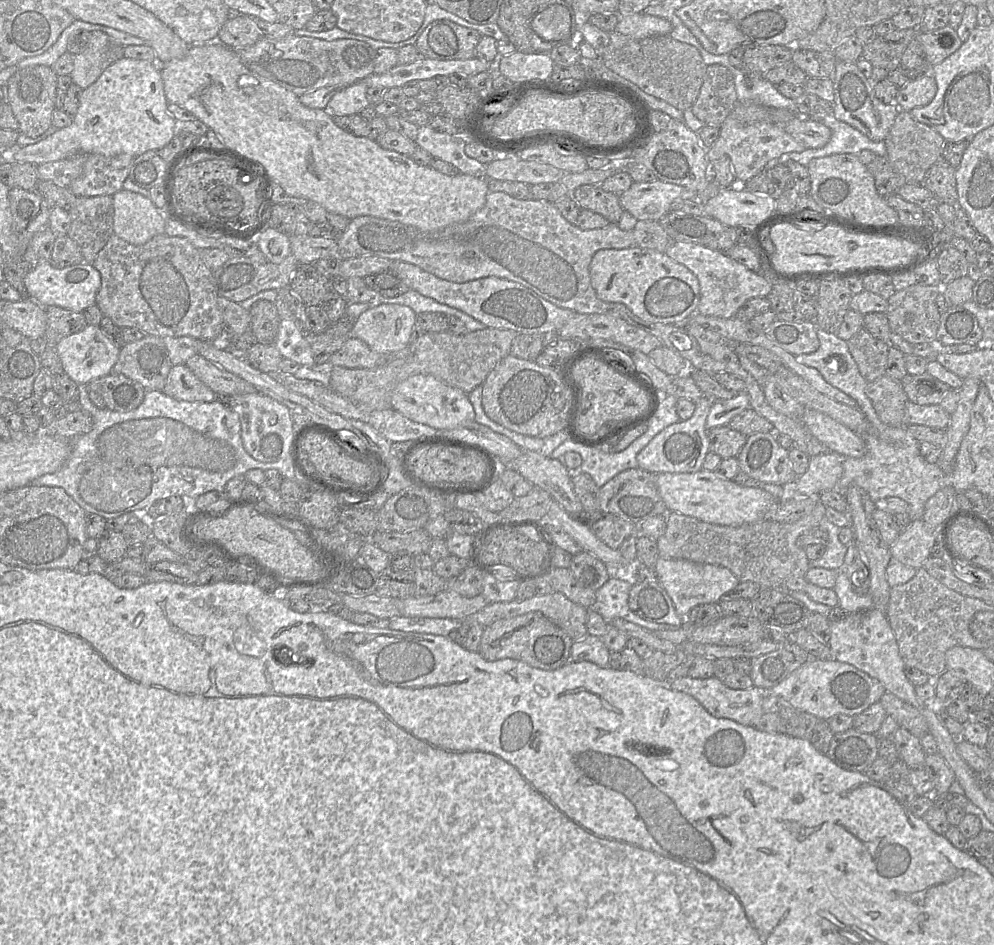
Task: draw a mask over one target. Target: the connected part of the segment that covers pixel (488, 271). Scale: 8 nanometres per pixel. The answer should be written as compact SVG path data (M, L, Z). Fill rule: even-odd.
M489 192L484 206L463 223L453 224L435 232L424 232L397 221L374 216L358 216L350 220L347 229L337 239L337 243L339 260L360 256L379 256L391 261L404 261L414 264L438 278L456 283L494 276L520 283L557 307L569 309L575 313L617 316L628 324L657 337L663 346L685 359L691 370L702 370L712 376L720 372L726 372L741 377L745 381L745 392L749 397L750 408L767 419L773 425L776 434L789 436L793 440L794 446L806 453L806 427L804 423L774 410L768 404L759 383L739 363L723 364L703 353L695 338L686 331L683 323L647 323L635 316L624 304L605 302L596 296L589 273L589 265L593 255L601 249L637 247L635 246L633 231L623 231L617 226L617 223L609 223L602 228L582 230L569 223L554 203L541 200L520 200L504 192Z

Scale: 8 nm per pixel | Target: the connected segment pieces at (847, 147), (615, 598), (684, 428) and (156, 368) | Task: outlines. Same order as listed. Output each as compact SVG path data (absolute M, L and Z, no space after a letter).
M833 114L826 116L822 123L831 130L829 142L822 148L806 148L802 152L791 152L786 159L794 160L807 167L814 158L834 154L858 154L870 150L876 155L886 156L884 141L872 141L851 125L838 120Z
M629 576L609 578L609 580L596 591L596 601L593 605L603 619L609 624L614 619L623 619L650 631L675 630L677 627L646 621L631 611L628 605L629 591L632 579Z
M703 396L695 402L693 415L687 420L680 420L659 432L637 454L637 467L652 474L659 473L694 473L700 471L706 455L709 453L706 419L714 399Z
M146 335L139 341L125 343L121 347L112 373L123 374L139 382L146 390L162 391L172 367L163 337Z

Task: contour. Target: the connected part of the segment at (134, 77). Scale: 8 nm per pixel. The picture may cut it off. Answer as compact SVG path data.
M124 56L108 66L92 85L83 89L77 113L69 126L35 144L5 152L19 163L37 166L76 154L128 154L137 157L149 150L163 148L177 134L177 121L168 112L168 103L160 65Z

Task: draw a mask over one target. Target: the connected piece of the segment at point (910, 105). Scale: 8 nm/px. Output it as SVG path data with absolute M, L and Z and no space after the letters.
M924 74L898 89L895 104L900 111L910 112L916 107L928 105L936 92L935 78L931 74Z

